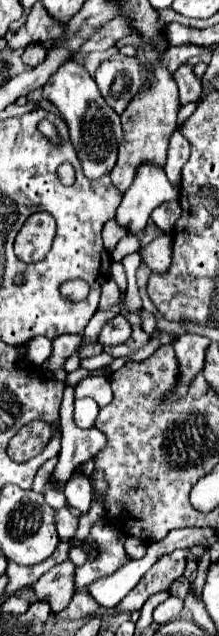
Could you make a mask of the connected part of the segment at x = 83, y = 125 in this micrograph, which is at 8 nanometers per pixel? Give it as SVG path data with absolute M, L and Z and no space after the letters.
M66 61L42 89L44 97L60 111L64 123L70 131L72 147L78 151L78 159L82 163L82 171L88 179L100 179L114 169L118 159L118 143L122 141L122 125L120 115L102 99L98 85L90 77L90 73L78 65L76 61Z

